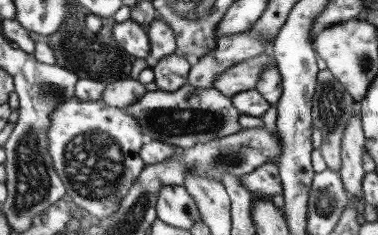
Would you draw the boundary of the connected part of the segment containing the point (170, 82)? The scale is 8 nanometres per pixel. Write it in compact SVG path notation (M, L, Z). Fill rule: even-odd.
M179 54L160 58L152 67L153 82L158 90L174 92L186 84L191 61Z

